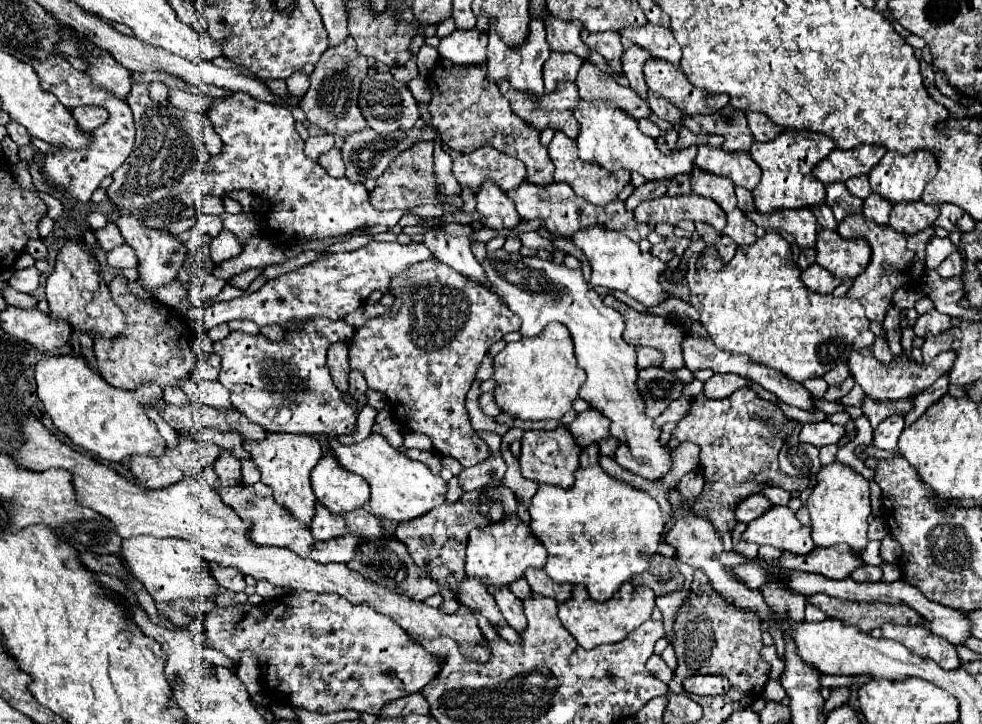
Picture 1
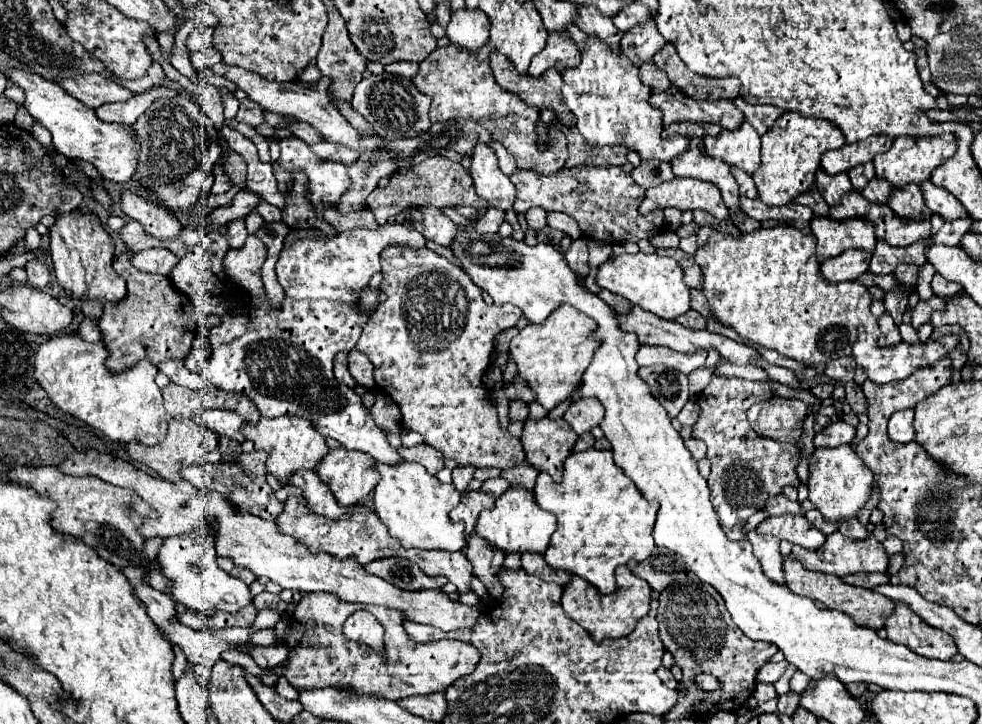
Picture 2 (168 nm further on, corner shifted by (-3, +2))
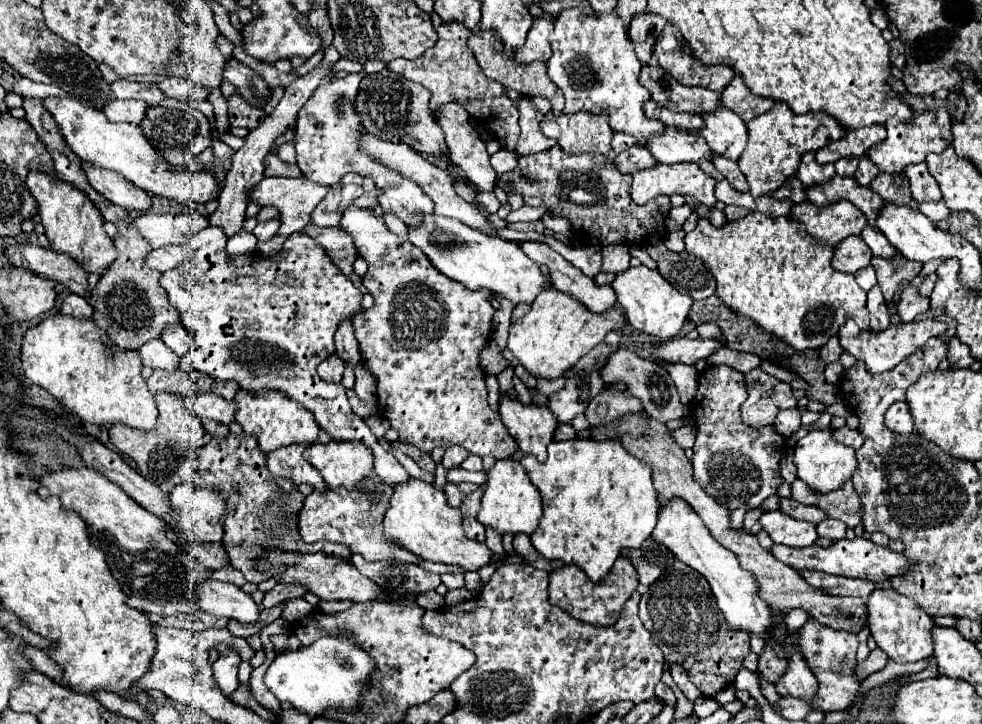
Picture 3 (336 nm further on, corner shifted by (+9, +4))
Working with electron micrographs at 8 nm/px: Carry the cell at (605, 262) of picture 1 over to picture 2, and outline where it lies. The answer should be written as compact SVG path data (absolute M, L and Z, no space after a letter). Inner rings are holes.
M644 253L614 255L598 267L596 283L602 289L618 293L618 295L630 299L630 303L636 303L642 309L646 309L662 319L674 319L690 309L690 291L684 283L682 269L678 267L678 263L674 259L660 257L656 253L652 253L652 255L644 255Z

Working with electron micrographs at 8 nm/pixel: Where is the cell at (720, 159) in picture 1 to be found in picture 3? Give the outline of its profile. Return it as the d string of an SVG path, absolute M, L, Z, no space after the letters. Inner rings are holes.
M718 107L710 113L704 113L702 119L704 127L700 129L700 135L706 139L708 147L714 153L736 161L748 143L746 123L726 107Z

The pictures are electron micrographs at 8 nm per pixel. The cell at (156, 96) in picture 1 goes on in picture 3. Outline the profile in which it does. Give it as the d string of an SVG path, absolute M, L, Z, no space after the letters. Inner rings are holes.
M112 101L106 105L104 113L110 121L128 121L128 123L142 123L142 119L146 117L146 101Z

